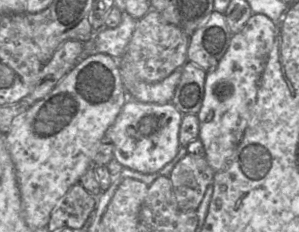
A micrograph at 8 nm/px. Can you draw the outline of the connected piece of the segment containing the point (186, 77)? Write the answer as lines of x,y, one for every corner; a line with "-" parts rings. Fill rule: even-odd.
189,61
181,70
181,79
171,102
182,114
198,114
204,98
207,72

